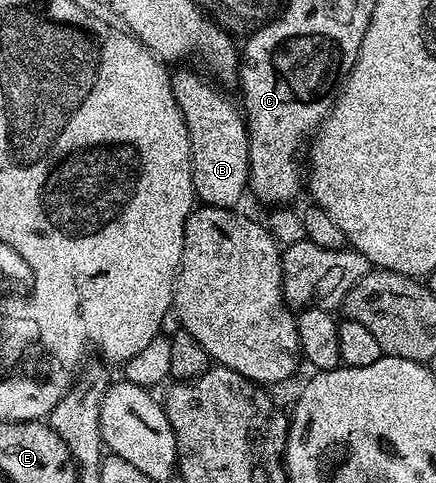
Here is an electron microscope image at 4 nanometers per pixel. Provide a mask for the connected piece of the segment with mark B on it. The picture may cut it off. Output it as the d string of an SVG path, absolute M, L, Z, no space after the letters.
M185 68L174 71L169 81L191 138L194 197L210 208L240 205L241 195L249 188L249 129L242 109Z

